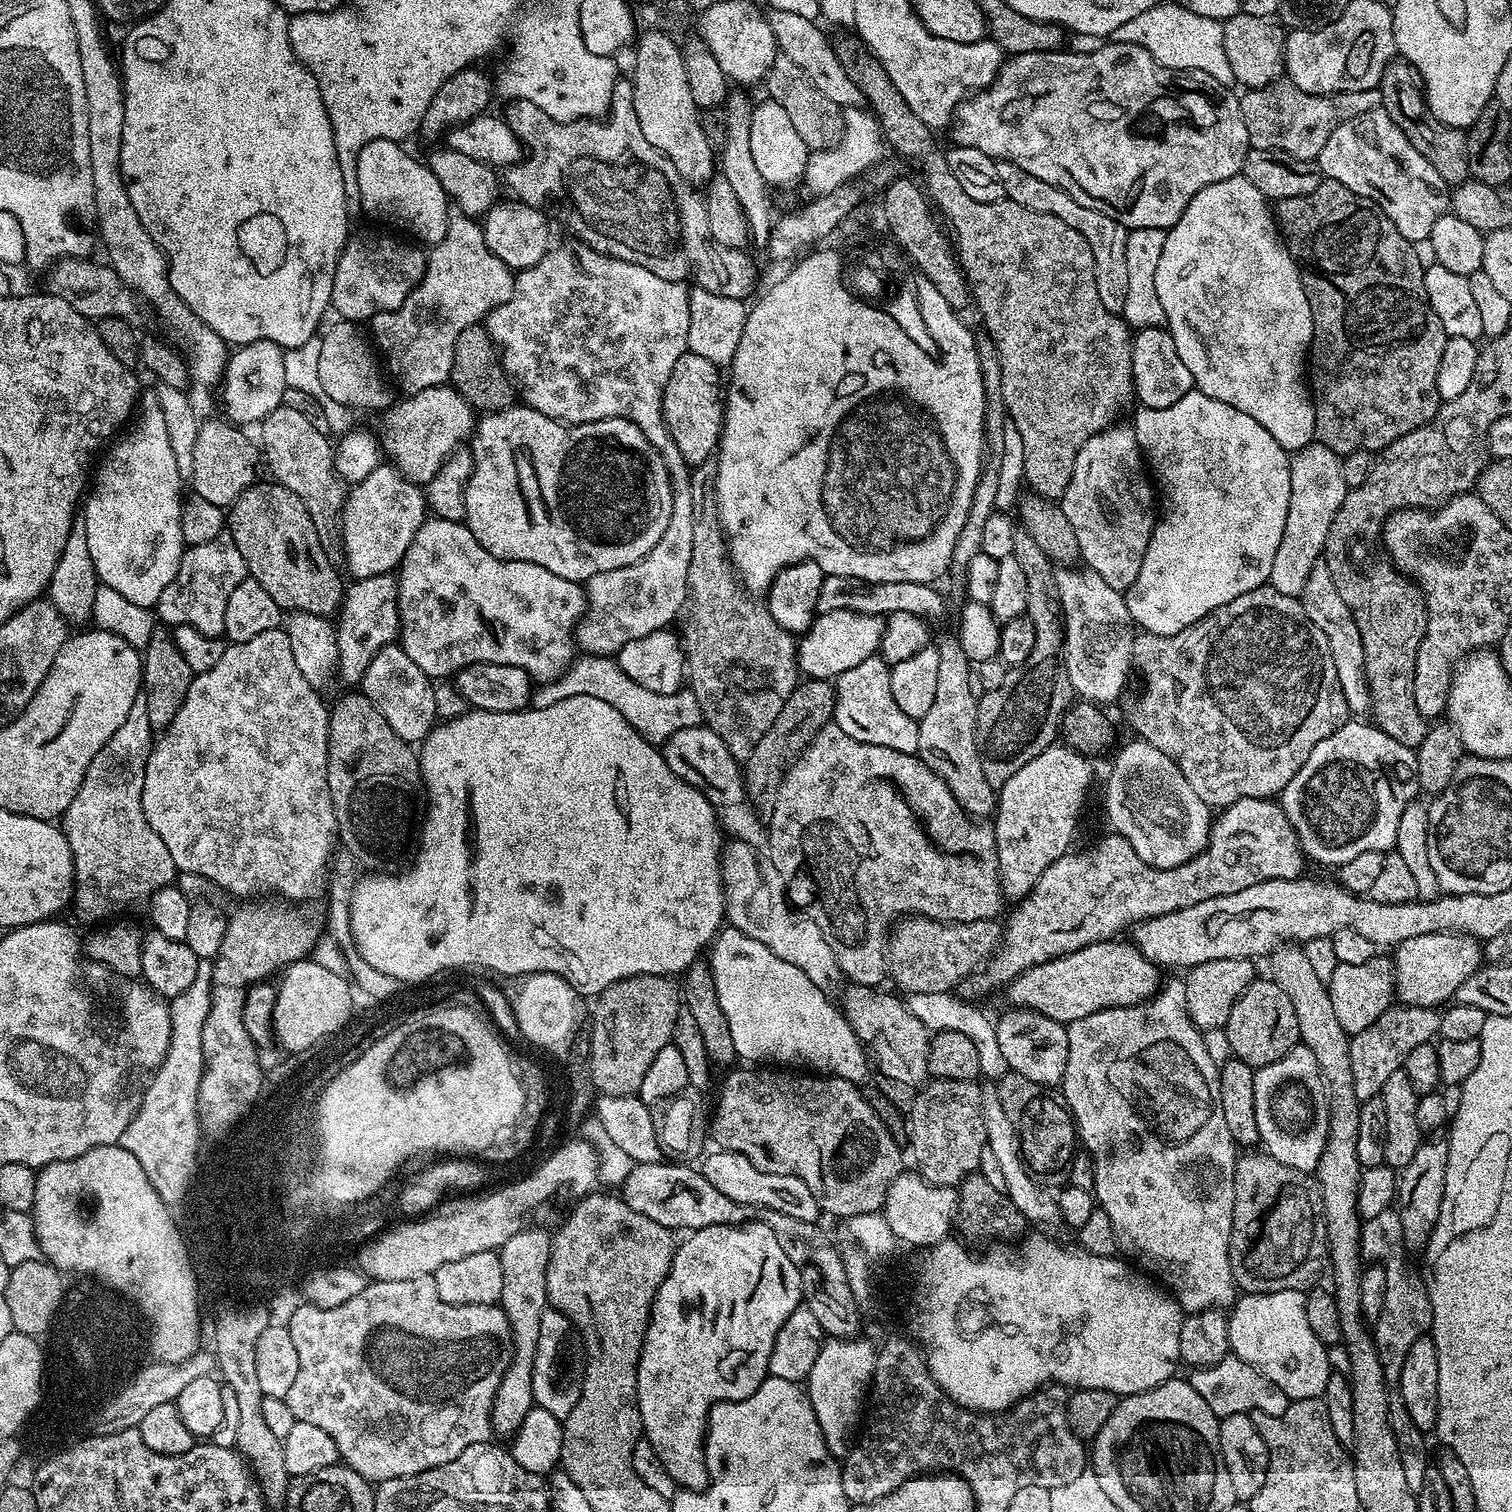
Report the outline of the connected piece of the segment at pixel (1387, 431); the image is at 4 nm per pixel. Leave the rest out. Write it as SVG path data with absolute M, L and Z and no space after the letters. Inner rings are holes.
M1327 178L1321 179L1320 185L1310 194L1275 201L1274 216L1278 221L1283 241L1287 244L1290 254L1296 259L1296 265L1300 268L1302 286L1306 290L1306 298L1310 302L1313 338L1310 349L1310 391L1312 405L1316 407L1315 439L1319 443L1325 444L1329 450L1341 458L1349 456L1351 452L1376 454L1391 446L1399 436L1410 434L1435 420L1437 414L1440 413L1442 403L1438 394L1438 362L1442 362L1442 350L1446 350L1449 335L1445 332L1442 322L1438 322L1438 314L1434 314L1434 310L1426 298L1425 265L1420 264L1420 256L1416 253L1417 245L1411 240L1402 238L1402 234L1398 234L1394 222L1390 222L1390 218L1386 218L1382 209L1377 208L1371 200L1362 198L1351 192L1346 186Z

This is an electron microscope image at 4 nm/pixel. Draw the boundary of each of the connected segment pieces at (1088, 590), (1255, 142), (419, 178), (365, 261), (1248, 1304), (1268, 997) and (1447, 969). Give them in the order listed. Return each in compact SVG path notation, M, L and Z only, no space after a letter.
M1064 566L1056 573L1056 589L1060 595L1064 626L1064 669L1068 671L1073 693L1077 697L1106 706L1111 700L1119 698L1120 691L1128 680L1128 672L1132 668L1134 625L1121 589L1111 588L1097 572L1075 572L1076 570L1075 567Z
M1287 78L1270 82L1261 88L1249 88L1240 96L1242 122L1246 122L1246 134L1251 147L1258 150L1285 152L1294 158L1316 160L1322 154L1322 146L1338 130L1342 122L1358 114L1370 114L1370 110L1382 105L1379 88L1361 92L1334 92L1330 96L1310 94Z
M375 140L362 150L356 159L358 174L358 203L364 207L368 216L376 220L385 220L388 224L397 224L417 236L417 241L431 246L446 238L450 219L450 198L442 190L442 182L434 178L427 163L415 160L404 149L403 143L395 140Z
M353 235L340 252L334 270L331 307L334 312L336 308L336 316L345 321L368 322L373 316L398 310L424 277L425 249L412 244L392 241L388 236Z
M1294 1290L1244 1294L1232 1305L1228 1316L1228 1346L1231 1355L1262 1373L1271 1384L1278 1386L1278 1390L1282 1390L1282 1394L1288 1396L1289 1401L1323 1397L1330 1371L1329 1349L1314 1334L1314 1330L1310 1330L1310 1322L1306 1322L1304 1297L1303 1291Z
M1257 978L1252 985L1236 999L1230 1010L1226 1025L1232 1056L1246 1062L1252 1069L1278 1062L1289 1050L1300 1044L1298 1017L1294 1015L1294 1006L1271 978Z
M1435 932L1422 934L1418 938L1406 938L1406 942L1395 945L1395 952L1396 987L1394 992L1400 1004L1413 1004L1427 1008L1447 1005L1455 997L1458 986L1462 986L1462 982L1466 982L1466 978L1470 978L1470 974L1474 974L1482 966L1481 941L1463 932Z

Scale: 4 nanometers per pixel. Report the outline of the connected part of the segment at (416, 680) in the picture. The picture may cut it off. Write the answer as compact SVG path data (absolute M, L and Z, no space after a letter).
M399 643L388 644L366 666L362 693L382 712L398 738L411 746L419 745L438 723L434 706L434 684L429 676L406 654Z

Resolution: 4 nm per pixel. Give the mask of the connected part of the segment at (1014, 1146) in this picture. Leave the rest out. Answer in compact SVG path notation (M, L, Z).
M995 1083L980 1084L980 1101L982 1102L982 1114L988 1139L986 1146L998 1162L998 1170L1002 1174L1002 1179L1006 1181L1004 1192L1010 1198L1010 1202L1014 1202L1014 1206L1018 1206L1018 1210L1022 1210L1024 1219L1029 1225L1057 1223L1060 1220L1060 1211L1056 1205L1056 1196L1053 1193L1048 1193L1040 1185L1043 1183L1024 1165L1024 1159L1020 1153L1020 1139L1014 1130L1014 1122L1010 1122L1010 1118L1006 1118L1006 1110L1002 1110Z

